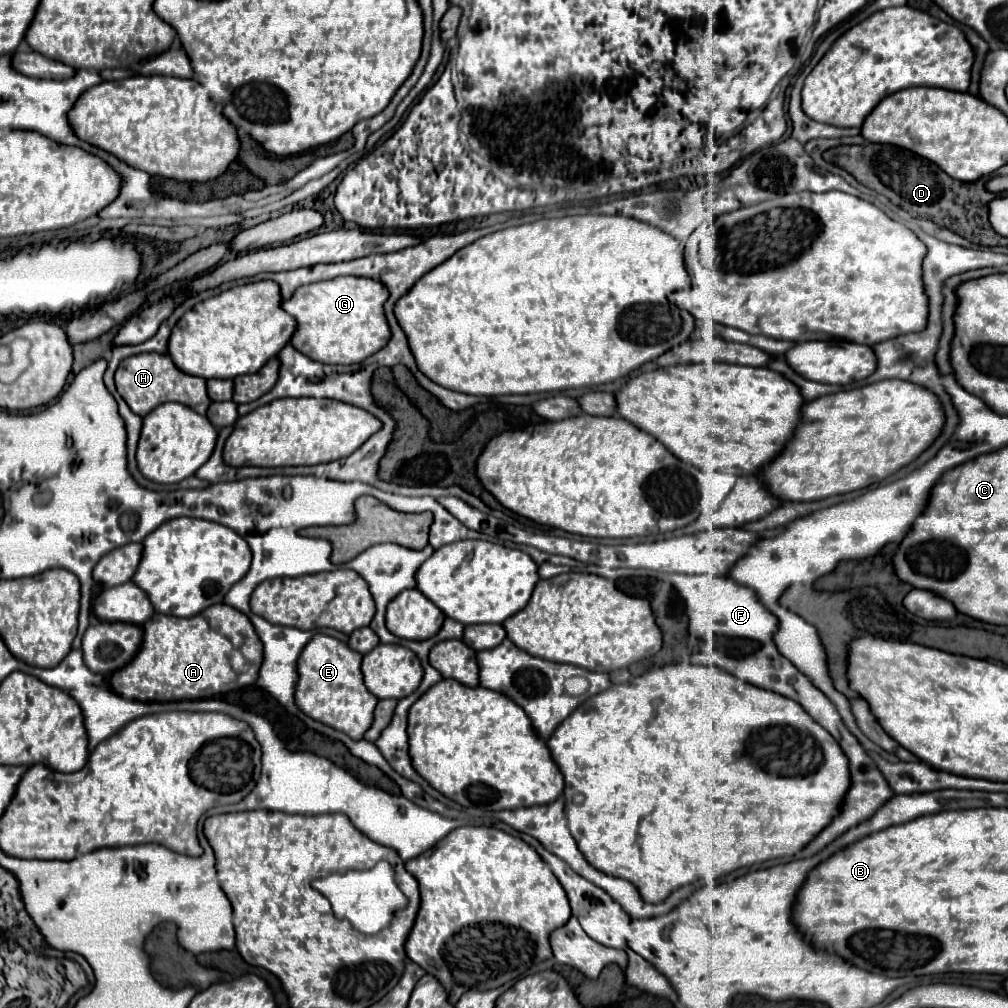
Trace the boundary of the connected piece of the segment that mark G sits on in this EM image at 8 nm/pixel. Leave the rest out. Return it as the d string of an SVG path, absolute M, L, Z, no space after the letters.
M336 277L332 281L320 281L300 287L288 301L282 301L282 309L296 319L296 333L290 345L306 357L328 365L354 365L382 349L388 339L388 323L384 323L384 301L388 291L374 279L360 277Z

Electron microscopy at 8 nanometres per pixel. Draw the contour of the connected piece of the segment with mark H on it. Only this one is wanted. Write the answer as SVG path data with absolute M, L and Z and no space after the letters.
M144 353L144 355L134 355L124 359L116 369L116 389L122 395L122 399L128 403L128 407L140 417L146 417L154 407L168 401L182 403L192 411L206 415L206 409L212 403L208 399L204 379L182 373L180 369L176 369L176 365L168 355L160 355L160 353Z

